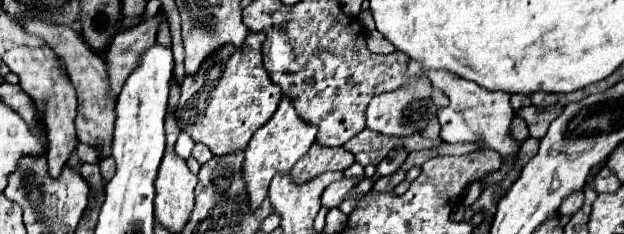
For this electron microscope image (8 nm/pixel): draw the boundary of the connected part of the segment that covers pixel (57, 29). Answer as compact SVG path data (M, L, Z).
M29 20L25 24L25 30L29 34L37 34L45 40L45 44L65 62L67 66L67 74L77 90L77 118L75 118L75 126L77 126L77 136L79 142L103 142L103 156L109 156L111 152L111 130L113 130L113 120L115 120L115 100L111 100L111 96L107 94L107 72L103 66L103 60L99 56L93 54L93 50L89 50L89 46L75 34L75 30L67 28L67 26L55 26L55 24L47 24L41 20Z

